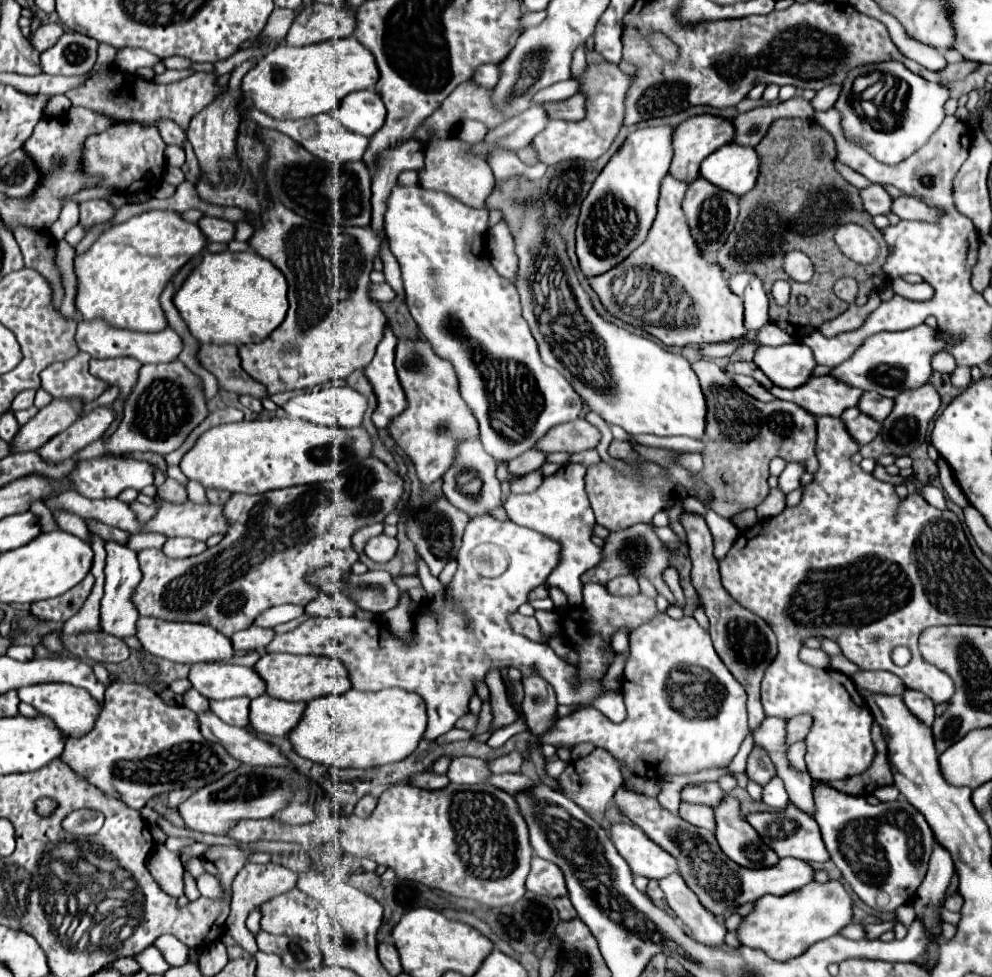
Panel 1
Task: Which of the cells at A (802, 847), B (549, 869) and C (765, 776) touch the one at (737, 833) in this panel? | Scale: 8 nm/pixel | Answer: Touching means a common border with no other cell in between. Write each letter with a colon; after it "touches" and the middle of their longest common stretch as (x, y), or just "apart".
A: touches (760, 837)
B: apart
C: apart

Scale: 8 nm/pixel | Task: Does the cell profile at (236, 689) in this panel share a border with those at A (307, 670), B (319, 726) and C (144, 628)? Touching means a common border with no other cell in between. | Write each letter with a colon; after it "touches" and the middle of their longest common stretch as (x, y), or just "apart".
A: touches (261, 678)
B: apart
C: touches (200, 661)

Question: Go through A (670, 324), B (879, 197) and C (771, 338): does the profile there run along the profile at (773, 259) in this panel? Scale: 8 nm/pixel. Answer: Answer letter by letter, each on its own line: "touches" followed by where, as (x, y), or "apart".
A: touches (721, 267)
B: touches (862, 205)
C: touches (783, 330)

